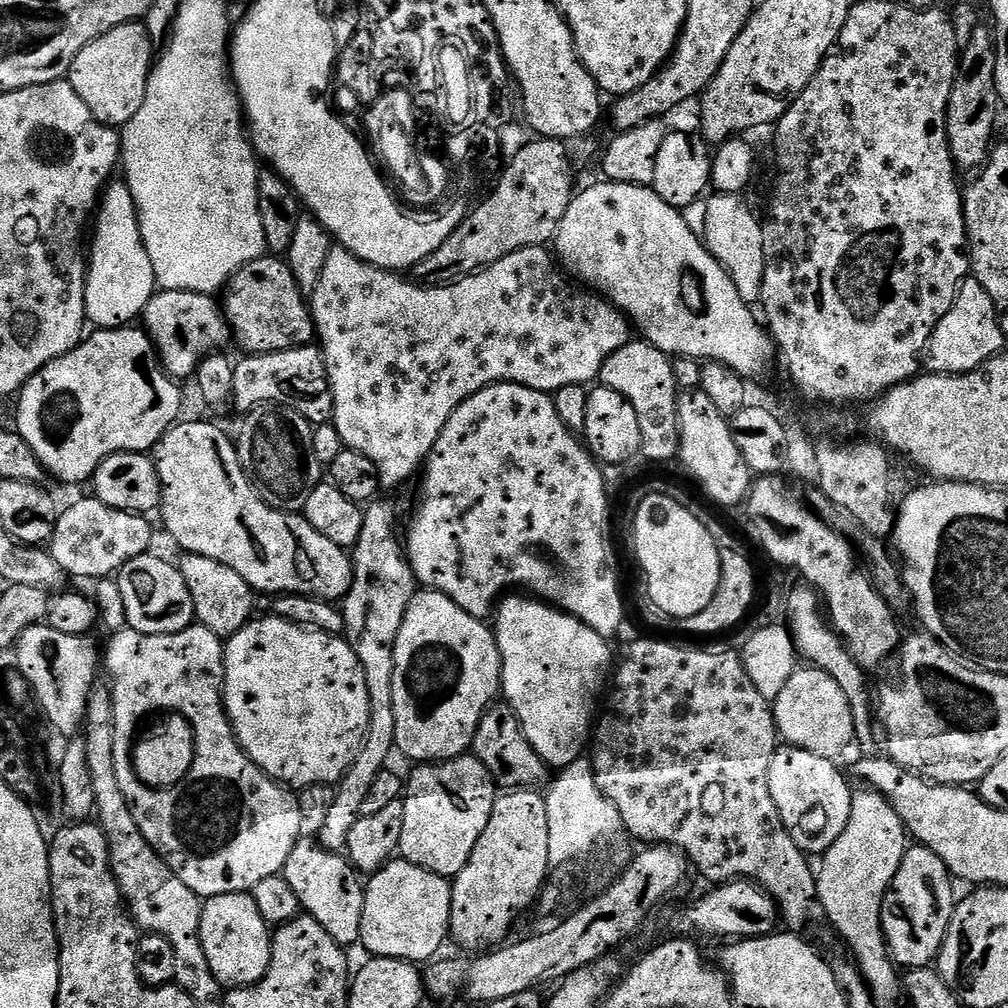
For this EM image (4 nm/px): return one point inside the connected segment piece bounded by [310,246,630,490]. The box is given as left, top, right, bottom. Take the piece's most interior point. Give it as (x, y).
(400, 358)

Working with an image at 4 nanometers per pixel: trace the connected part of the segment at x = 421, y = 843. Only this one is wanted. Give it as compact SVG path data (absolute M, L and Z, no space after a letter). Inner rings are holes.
M471 754L456 756L452 760L424 762L413 768L416 769L413 770L412 777L407 777L406 787L402 793L404 813L402 814L402 838L400 839L399 855L414 866L422 866L426 870L430 870L434 874L438 874L445 878L455 878L466 866L466 862L470 862L470 854L474 850L474 846L478 846L478 838L482 838L482 830L486 830L486 822L490 822L490 810L494 810L494 802L498 795L496 783L493 782L492 775L488 773L486 766L482 766L482 762L478 757Z

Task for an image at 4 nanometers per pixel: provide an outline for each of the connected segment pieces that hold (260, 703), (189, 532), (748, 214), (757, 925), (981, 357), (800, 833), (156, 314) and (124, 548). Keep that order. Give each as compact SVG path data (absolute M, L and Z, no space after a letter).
M271 614L265 616L265 620L259 620L259 618L249 620L246 627L235 632L233 636L227 637L224 644L223 693L224 708L228 711L228 720L232 724L232 729L236 731L236 739L243 746L244 753L272 779L280 781L285 786L295 786L297 789L304 788L307 784L335 785L352 765L357 752L360 751L361 744L364 742L364 733L368 730L370 694L366 690L366 674L347 639L331 636L325 632L310 632Z
M192 420L189 424L185 422L177 422L172 425L162 439L156 444L154 449L154 459L156 461L156 469L158 470L158 478L160 479L160 507L159 515L164 515L164 528L170 535L176 539L176 544L185 553L193 552L199 556L206 558L214 558L214 562L222 562L222 566L230 566L230 570L242 574L242 578L246 578L246 582L250 585L253 593L269 592L269 597L277 596L317 596L319 600L329 602L343 601L348 595L350 586L352 585L352 557L343 548L339 548L334 542L330 542L330 538L322 538L322 534L318 534L318 530L314 530L314 526L310 526L310 522L305 520L303 515L295 512L279 512L278 509L270 507L260 495L257 494L252 483L248 481L248 475L242 470L240 459L236 453L235 443L220 428L215 428L212 424L203 424L200 420Z
M712 194L708 200L708 205L704 208L704 232L702 228L702 239L708 246L708 251L712 257L719 262L730 274L734 286L738 286L738 294L742 302L750 306L759 305L760 295L762 294L762 274L764 273L764 225L752 213L750 205L740 196L722 196Z
M732 880L728 884L713 887L712 892L696 900L672 924L671 935L676 938L692 938L701 932L704 936L732 936L728 938L755 938L767 936L777 927L776 901L751 880Z
M966 278L960 284L958 294L954 298L954 306L950 306L946 318L942 318L942 322L938 322L938 326L930 338L926 353L926 368L932 374L961 376L963 372L973 372L978 366L982 366L990 358L994 358L1005 347L1005 344L1006 337L1000 329L1000 317L996 314L996 307L990 294L986 294L986 290L982 290L982 286L977 280Z
M780 746L777 747L774 758L770 758L770 794L774 794L774 806L778 806L778 814L782 814L782 822L794 838L794 842L805 854L823 854L838 839L851 816L851 802L853 789L848 788L842 773L836 769L837 761L827 760L818 754L810 753L806 749Z
M160 290L150 298L143 310L142 327L151 338L165 372L177 382L184 382L187 376L188 379L195 377L196 368L204 357L227 349L227 344L230 344L228 320L224 317L221 305L212 300L215 299L203 292Z
M89 498L72 504L68 509L61 511L56 517L56 529L50 541L50 551L54 562L62 566L66 574L72 572L100 572L96 574L116 574L126 562L145 555L152 544L152 524L147 515L139 512L123 512L114 510L103 504L101 500Z

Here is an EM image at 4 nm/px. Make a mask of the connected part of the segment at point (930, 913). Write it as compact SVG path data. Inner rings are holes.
M912 846L902 858L901 868L885 894L881 906L881 926L892 960L901 969L926 968L940 955L940 947L946 938L946 930L958 903L958 895L952 889L954 877L948 867L923 846Z

